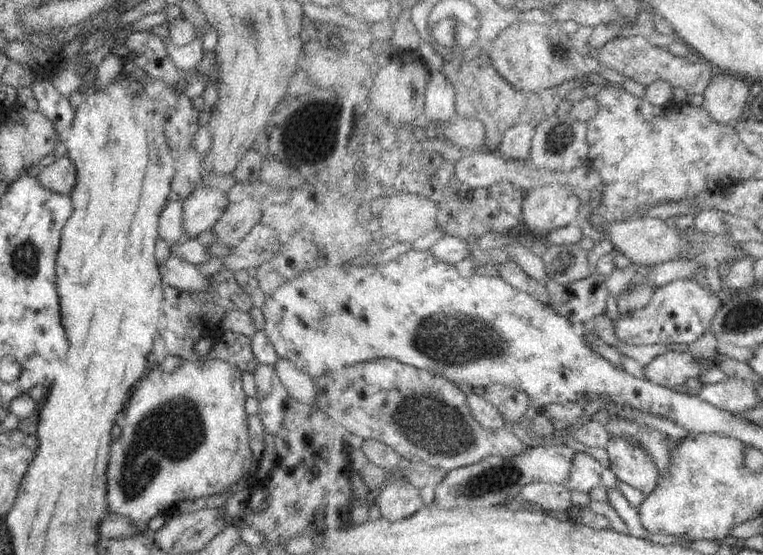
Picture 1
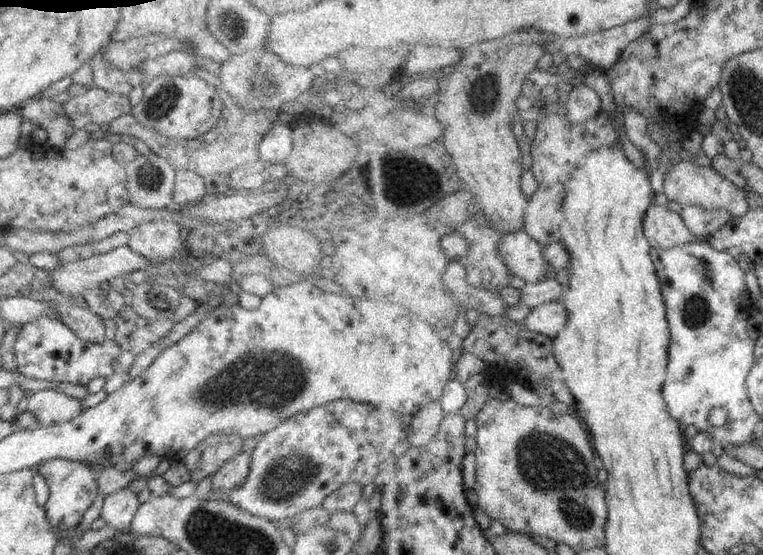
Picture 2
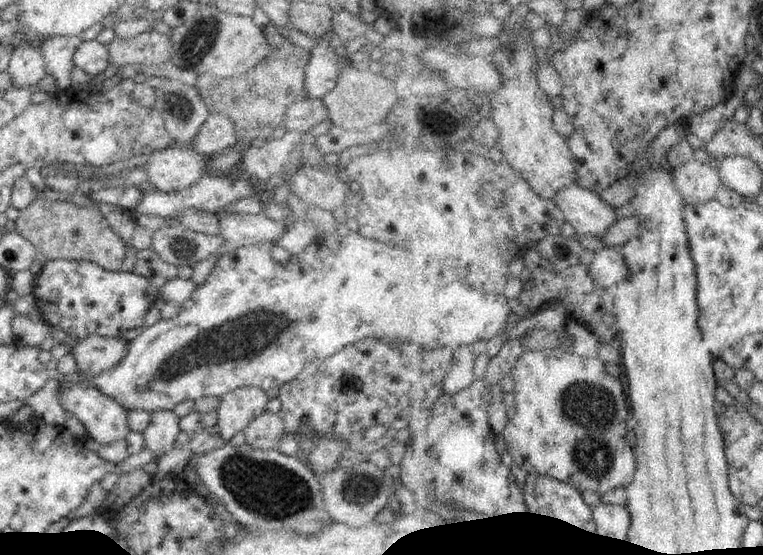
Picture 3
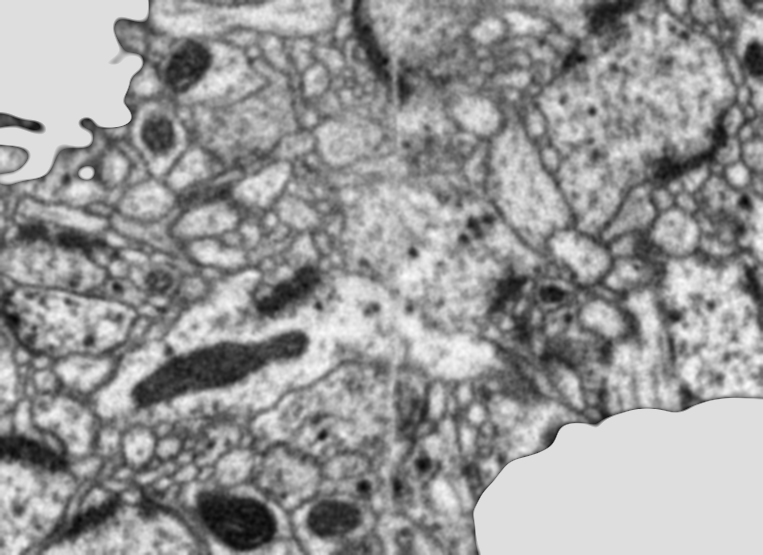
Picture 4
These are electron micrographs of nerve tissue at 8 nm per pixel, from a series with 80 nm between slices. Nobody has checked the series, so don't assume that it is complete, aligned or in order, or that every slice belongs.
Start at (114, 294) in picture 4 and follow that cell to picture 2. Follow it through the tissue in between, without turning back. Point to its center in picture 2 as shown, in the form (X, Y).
(133, 334)

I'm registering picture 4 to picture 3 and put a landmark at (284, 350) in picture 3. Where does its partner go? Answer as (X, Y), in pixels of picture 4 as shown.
(267, 377)

